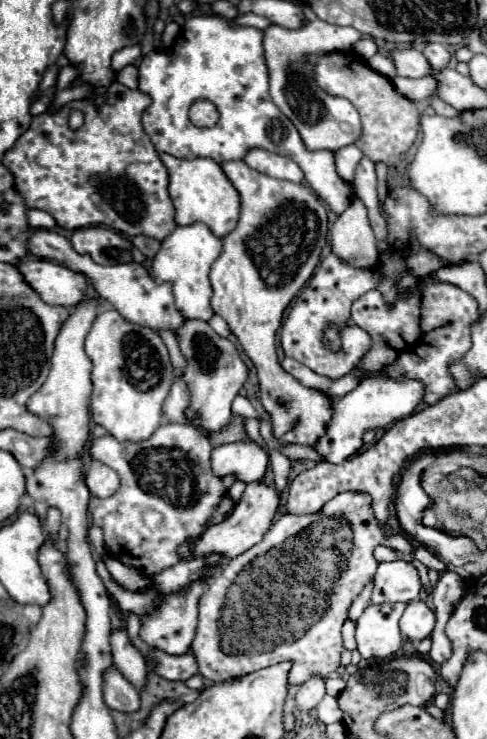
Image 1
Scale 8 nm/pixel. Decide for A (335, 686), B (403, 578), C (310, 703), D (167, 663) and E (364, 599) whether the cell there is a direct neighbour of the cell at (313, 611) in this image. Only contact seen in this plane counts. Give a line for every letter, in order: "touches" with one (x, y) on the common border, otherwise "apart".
A: touches (331, 674)
B: touches (375, 571)
C: touches (309, 678)
D: touches (195, 661)
E: touches (354, 598)

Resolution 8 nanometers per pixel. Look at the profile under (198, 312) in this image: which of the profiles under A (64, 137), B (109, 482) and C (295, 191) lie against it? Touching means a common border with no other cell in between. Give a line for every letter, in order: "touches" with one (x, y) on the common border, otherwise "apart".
A: touches (169, 234)
B: apart
C: touches (209, 278)

